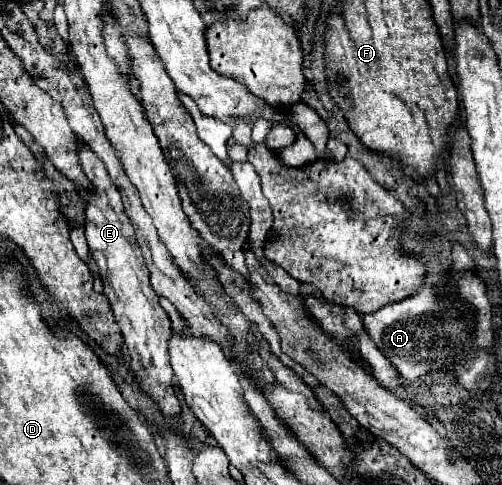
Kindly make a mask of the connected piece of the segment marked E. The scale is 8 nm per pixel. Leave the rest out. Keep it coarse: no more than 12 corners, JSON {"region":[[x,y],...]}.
{"region":[[86,143],[86,241],[140,389],[178,415],[166,313],[120,193]]}

